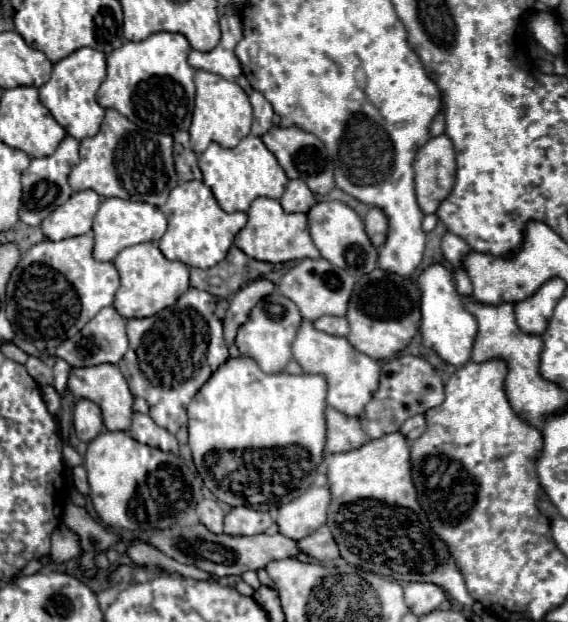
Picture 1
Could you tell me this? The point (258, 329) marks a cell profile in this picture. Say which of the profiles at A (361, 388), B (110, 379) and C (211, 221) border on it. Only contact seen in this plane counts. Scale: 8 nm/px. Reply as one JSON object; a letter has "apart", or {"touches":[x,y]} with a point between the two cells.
{"A":{"touches":[296,332]},"B":"apart","C":"apart"}

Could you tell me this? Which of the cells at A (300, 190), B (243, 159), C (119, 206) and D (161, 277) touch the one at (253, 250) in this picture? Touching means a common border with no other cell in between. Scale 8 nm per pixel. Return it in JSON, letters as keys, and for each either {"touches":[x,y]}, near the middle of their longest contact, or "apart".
{"A":{"touches":[287,211]},"B":{"touches":[259,197]},"C":"apart","D":"apart"}

